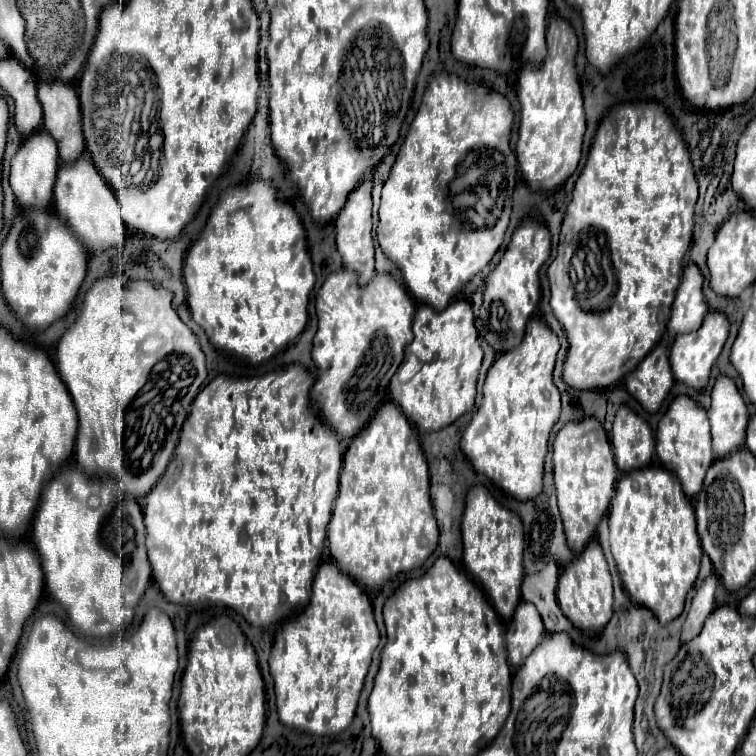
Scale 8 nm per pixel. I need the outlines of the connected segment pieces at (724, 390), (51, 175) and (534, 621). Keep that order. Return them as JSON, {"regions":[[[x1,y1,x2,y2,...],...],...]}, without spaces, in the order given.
{"regions":[[[718,376,712,388,712,406,708,410,712,426,714,456,722,458,744,446,748,408,736,388,734,378]],[[36,130,36,134,30,134,28,138,24,138,22,146,12,158,12,170,10,170,10,186,16,194,18,204,24,208,50,206,58,166,60,166,60,158,56,158,56,142,52,142,52,138,44,134,44,130]],[[520,602,520,606,516,606,516,614,506,622,508,662,518,668,542,638,544,624,536,606,530,602]]]}

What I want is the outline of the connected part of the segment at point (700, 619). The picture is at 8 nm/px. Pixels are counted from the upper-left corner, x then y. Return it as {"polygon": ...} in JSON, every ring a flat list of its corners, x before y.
{"polygon":[[712,572,702,582,702,586,696,590,696,596,692,598,692,606,688,610,686,622,682,626,682,642,694,638,700,632,706,616,714,610,714,592,716,592,716,586,718,586,718,576]]}

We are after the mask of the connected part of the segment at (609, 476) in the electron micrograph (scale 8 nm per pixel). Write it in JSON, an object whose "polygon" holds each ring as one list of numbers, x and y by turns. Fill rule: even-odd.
{"polygon":[[588,416,582,420,566,422,554,440,554,482,558,492,558,506,572,552,584,550,586,542,592,540,598,522,608,510,618,470,612,454,608,434,598,418]]}

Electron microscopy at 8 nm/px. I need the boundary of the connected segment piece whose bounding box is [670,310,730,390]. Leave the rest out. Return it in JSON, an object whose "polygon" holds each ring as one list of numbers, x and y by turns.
{"polygon":[[710,310,704,316,700,330,692,330,692,332,684,334,684,338,676,338,676,342,670,342,670,366,672,366,674,378,696,390,702,390,706,386,706,382,710,378,710,370,728,338,728,330,730,330,728,316,720,310]]}

